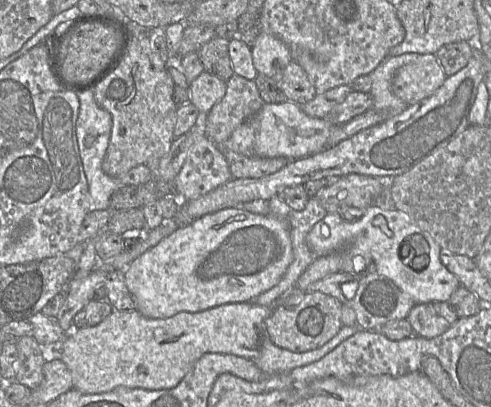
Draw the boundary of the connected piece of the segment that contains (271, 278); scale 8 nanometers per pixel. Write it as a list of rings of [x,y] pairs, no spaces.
[[[278,195],[268,202],[271,209],[268,215],[255,214],[236,206],[205,214],[178,227],[136,258],[124,270],[134,309],[147,318],[169,318],[183,311],[199,312],[222,304],[253,301],[274,287],[293,260],[291,235],[285,220],[291,209]]]

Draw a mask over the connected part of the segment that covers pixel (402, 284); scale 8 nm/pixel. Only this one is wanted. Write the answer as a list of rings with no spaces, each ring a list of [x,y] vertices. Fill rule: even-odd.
[[[372,204],[365,210],[351,208],[344,214],[344,217],[338,213],[327,213],[308,232],[306,243],[314,257],[339,253],[342,257],[341,272],[356,273],[360,276],[377,273],[388,278],[403,293],[407,294],[414,304],[448,302],[455,289],[461,285],[458,278],[442,264],[441,248],[432,236],[413,223],[403,212],[396,209],[385,210]],[[414,253],[420,258],[427,259],[427,265],[421,270],[413,269],[418,268],[418,260],[413,258]]]

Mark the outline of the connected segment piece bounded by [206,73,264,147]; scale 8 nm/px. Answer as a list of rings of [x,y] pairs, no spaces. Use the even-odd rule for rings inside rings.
[[[234,73],[227,81],[225,96],[208,113],[206,135],[221,147],[236,128],[259,112],[263,104],[255,81]]]

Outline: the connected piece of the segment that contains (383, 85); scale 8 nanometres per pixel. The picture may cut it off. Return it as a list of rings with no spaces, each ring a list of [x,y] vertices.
[[[405,53],[399,56],[387,56],[379,66],[369,75],[372,79],[370,95],[373,99],[375,111],[382,114],[385,119],[402,113],[408,105],[398,98],[392,89],[392,81],[396,71],[419,59],[418,53]]]

